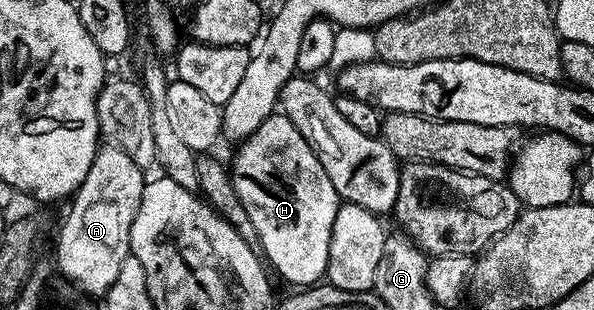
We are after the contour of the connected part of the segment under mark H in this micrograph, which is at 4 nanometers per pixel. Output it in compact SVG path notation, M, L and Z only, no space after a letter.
M283 113L269 115L247 139L237 144L238 152L234 155L234 165L229 168L234 189L247 210L248 217L256 227L261 243L261 254L270 255L274 247L270 243L319 243L325 245L332 241L332 221L340 206L336 189L328 179L328 173L318 160L318 154L310 142L301 135L299 129Z

